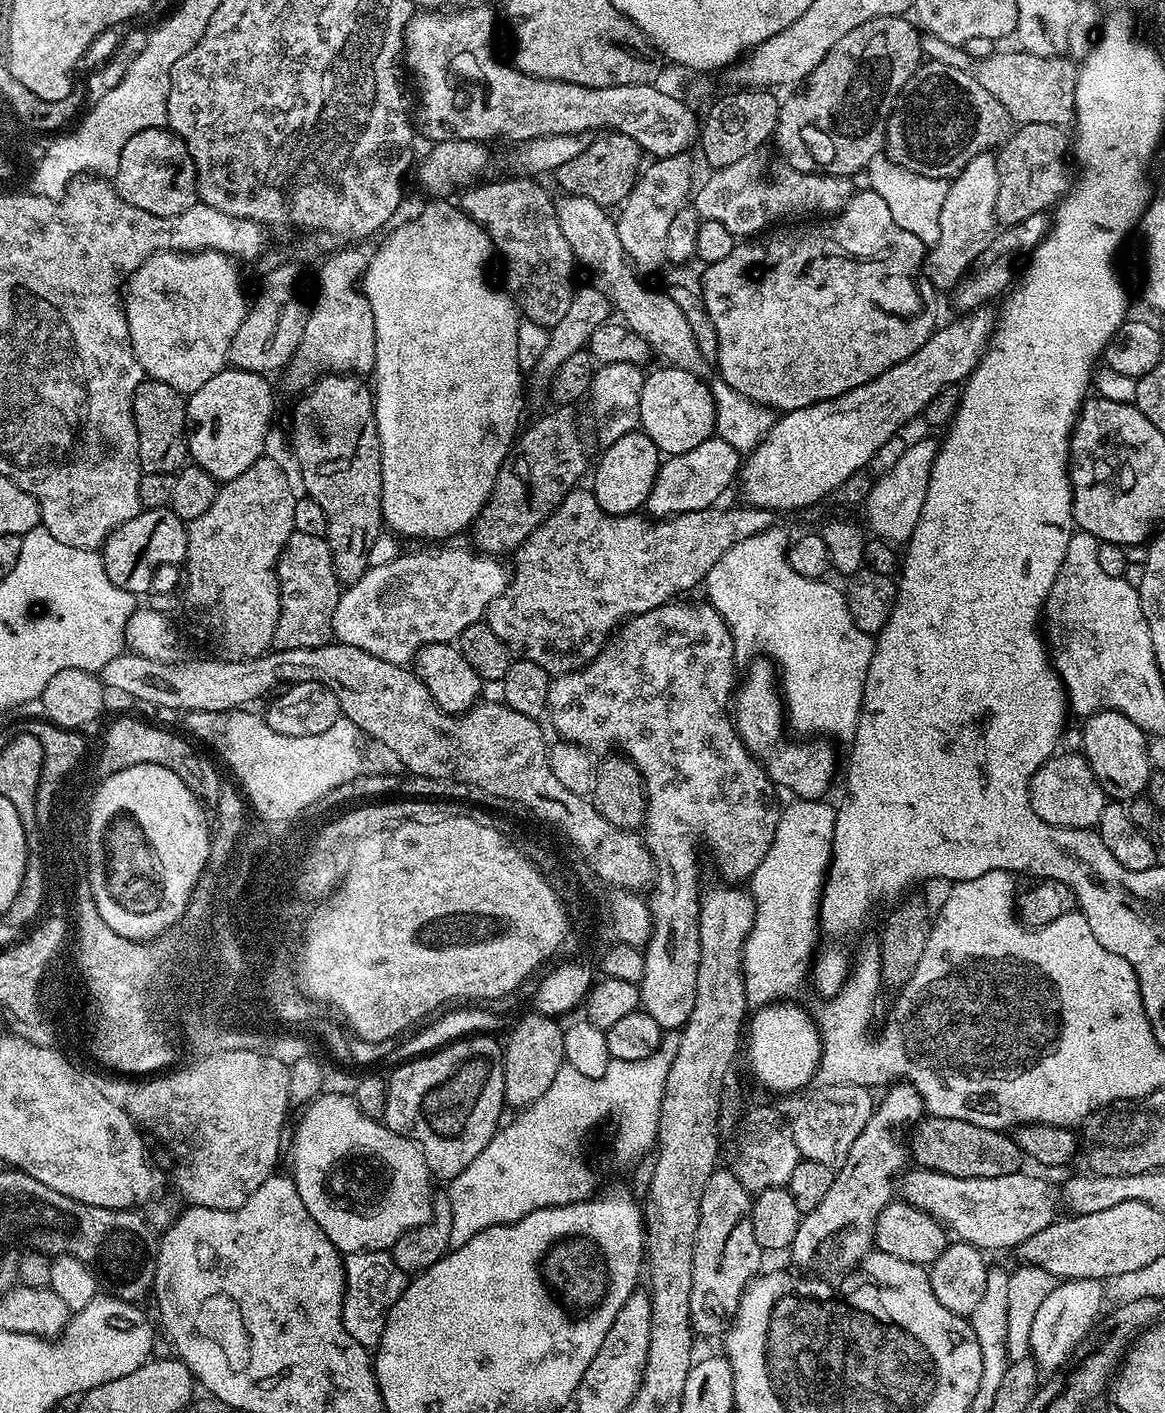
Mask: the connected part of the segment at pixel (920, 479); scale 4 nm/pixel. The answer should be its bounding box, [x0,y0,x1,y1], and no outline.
[866,439,937,546]

